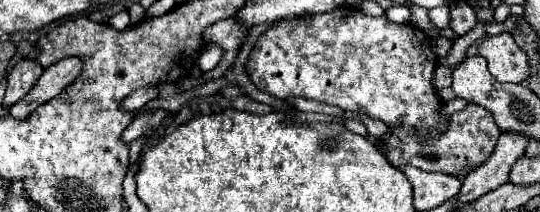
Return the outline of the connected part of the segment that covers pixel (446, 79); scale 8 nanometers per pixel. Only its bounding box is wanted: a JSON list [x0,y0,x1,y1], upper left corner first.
[434,64,452,88]

